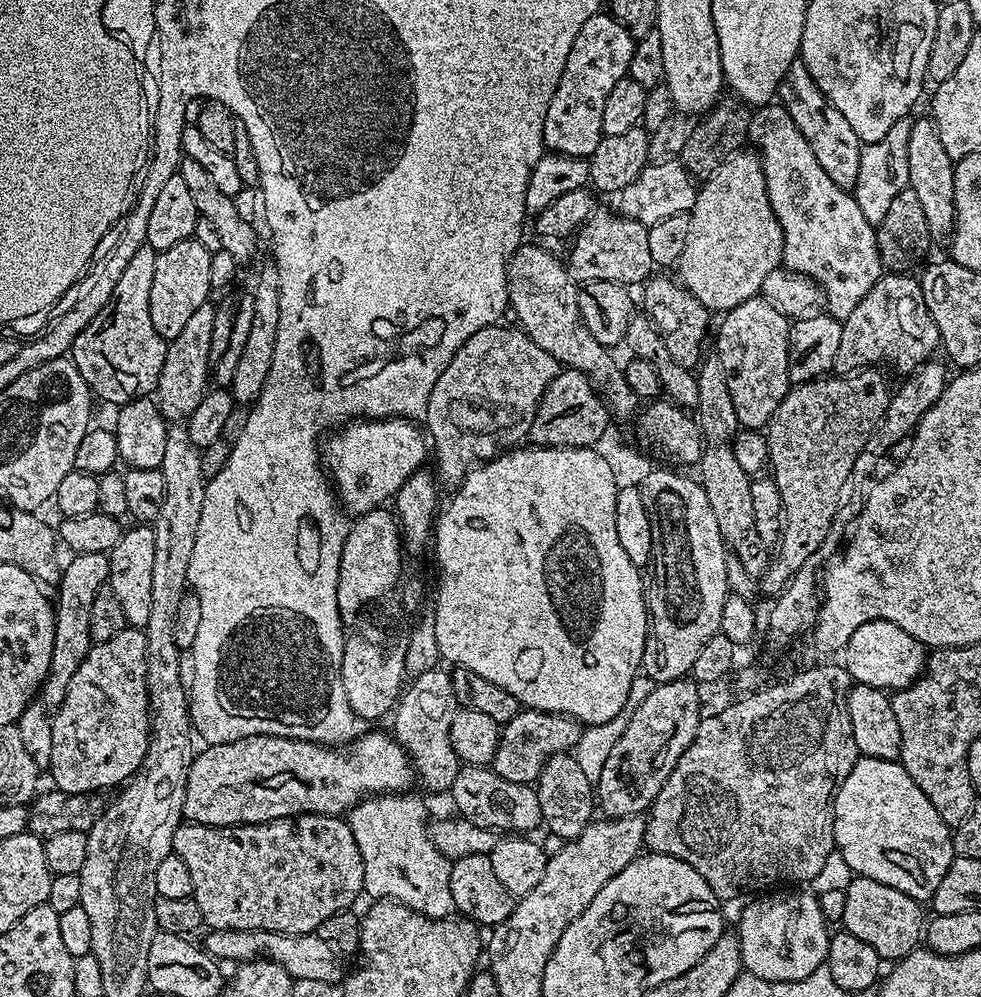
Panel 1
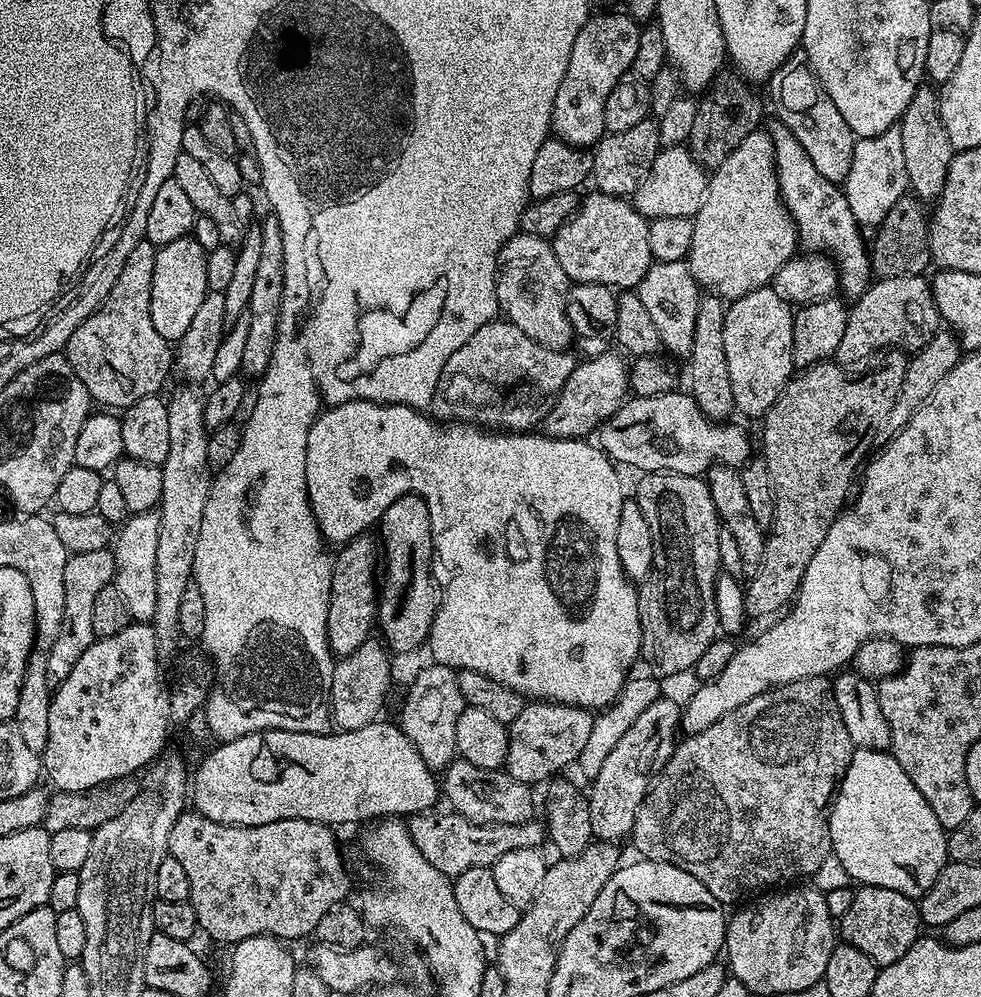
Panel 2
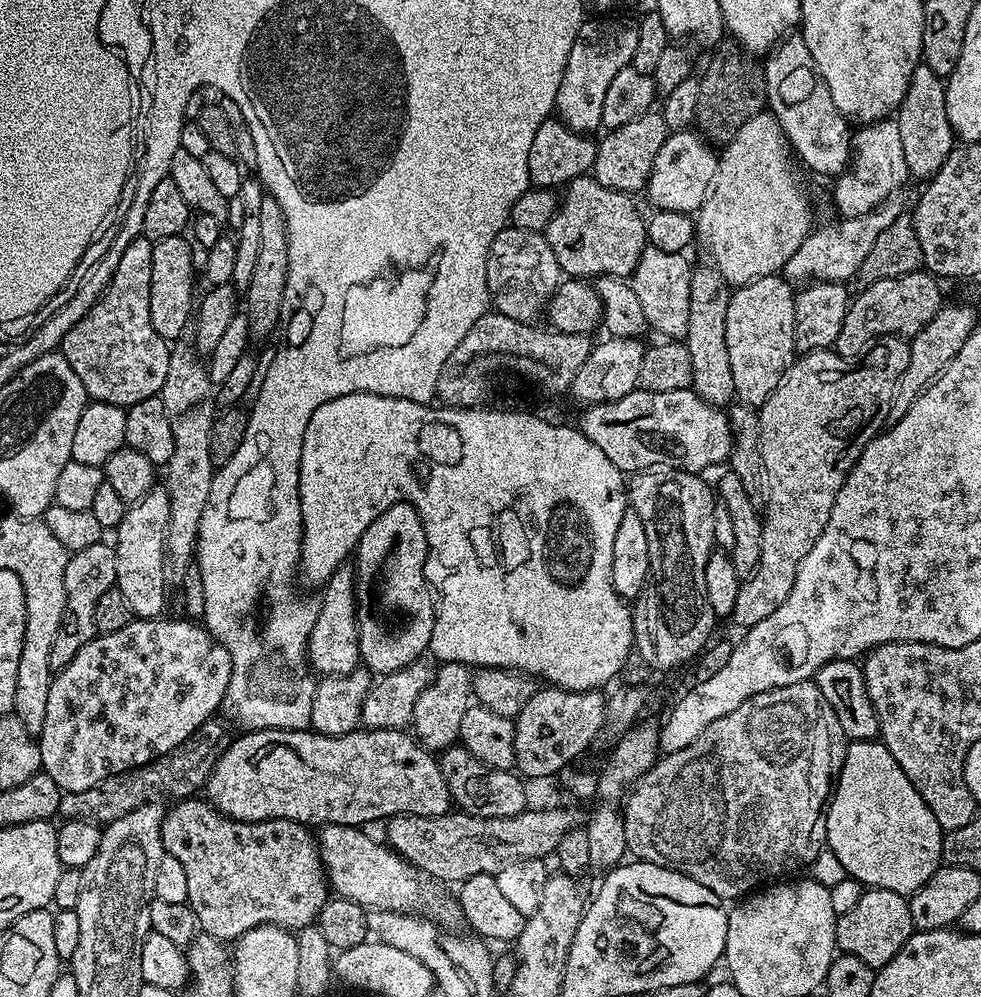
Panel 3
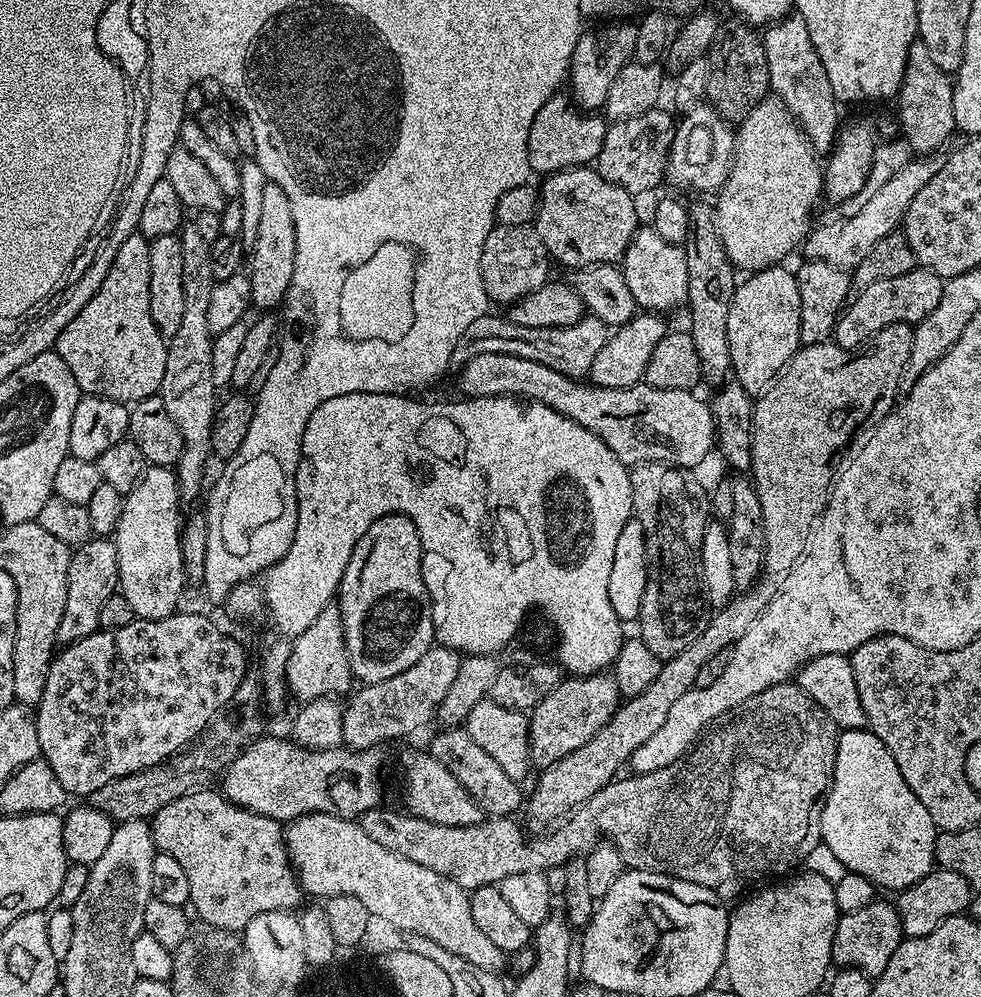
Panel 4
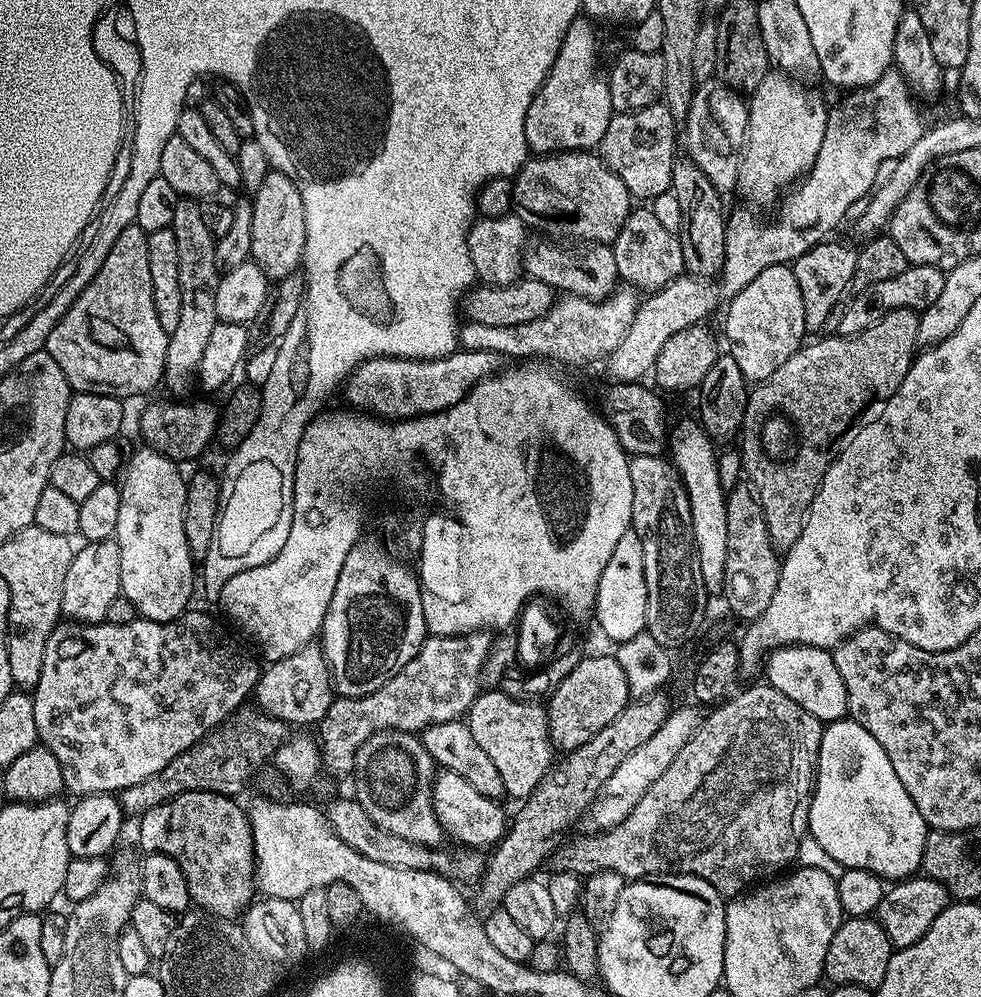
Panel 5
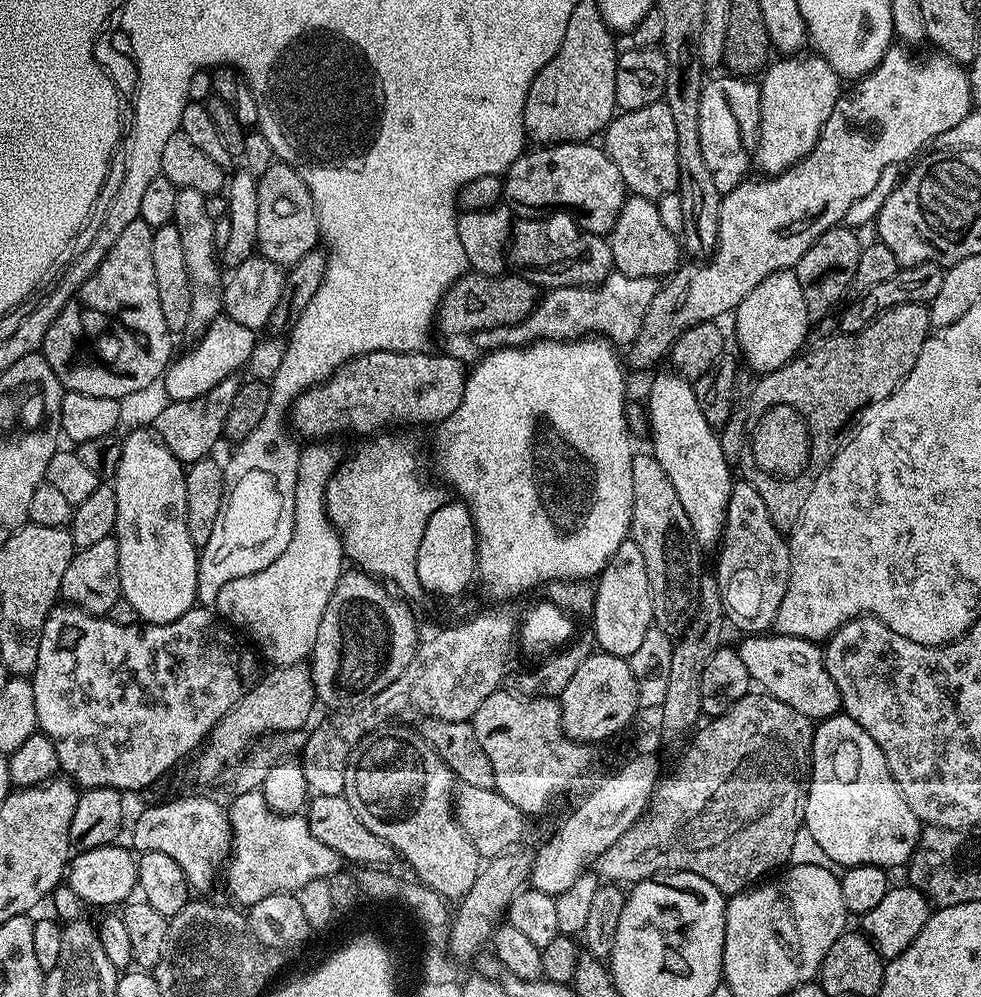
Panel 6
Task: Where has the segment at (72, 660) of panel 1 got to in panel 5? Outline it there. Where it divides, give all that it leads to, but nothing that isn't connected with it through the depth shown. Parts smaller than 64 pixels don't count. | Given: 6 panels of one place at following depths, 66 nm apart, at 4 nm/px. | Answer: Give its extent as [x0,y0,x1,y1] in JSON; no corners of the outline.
[62,539,122,624]

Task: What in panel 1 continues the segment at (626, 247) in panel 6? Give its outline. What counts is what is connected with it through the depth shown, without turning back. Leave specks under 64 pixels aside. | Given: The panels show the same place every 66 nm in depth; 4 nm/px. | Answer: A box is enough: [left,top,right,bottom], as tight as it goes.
[643,274,710,370]

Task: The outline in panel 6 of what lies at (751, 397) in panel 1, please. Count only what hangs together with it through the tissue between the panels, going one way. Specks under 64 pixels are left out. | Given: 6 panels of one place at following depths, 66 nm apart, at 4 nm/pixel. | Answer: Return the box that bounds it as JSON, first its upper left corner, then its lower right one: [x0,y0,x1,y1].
[734,268,810,374]

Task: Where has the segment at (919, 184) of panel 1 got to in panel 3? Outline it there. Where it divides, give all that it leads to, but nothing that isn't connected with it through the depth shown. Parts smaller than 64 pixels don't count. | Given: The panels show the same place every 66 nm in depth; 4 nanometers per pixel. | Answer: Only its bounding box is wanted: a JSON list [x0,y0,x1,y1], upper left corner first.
[895,62,956,182]

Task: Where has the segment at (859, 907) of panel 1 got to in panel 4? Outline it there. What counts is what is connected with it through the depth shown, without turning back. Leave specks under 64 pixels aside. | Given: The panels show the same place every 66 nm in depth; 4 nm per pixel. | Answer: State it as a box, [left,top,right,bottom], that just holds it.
[833,898,905,977]

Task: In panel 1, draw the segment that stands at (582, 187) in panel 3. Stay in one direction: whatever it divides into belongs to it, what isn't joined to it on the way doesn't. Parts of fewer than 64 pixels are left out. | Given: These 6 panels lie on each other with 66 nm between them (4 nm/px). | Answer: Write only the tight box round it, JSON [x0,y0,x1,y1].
[566,211,653,286]

